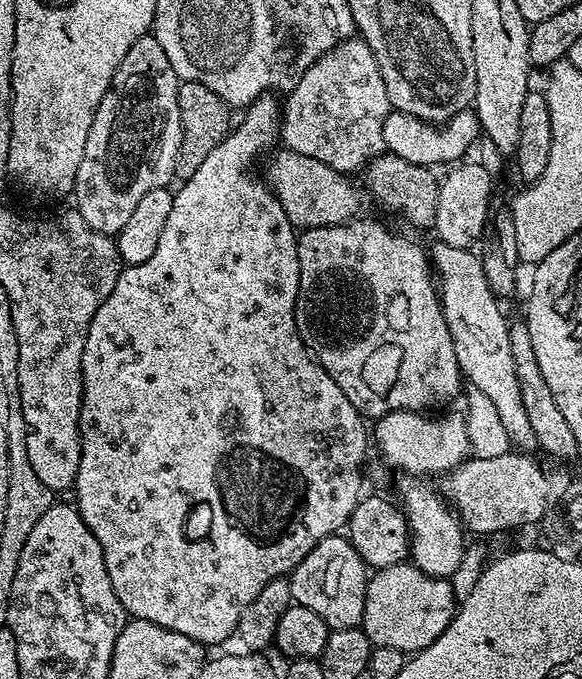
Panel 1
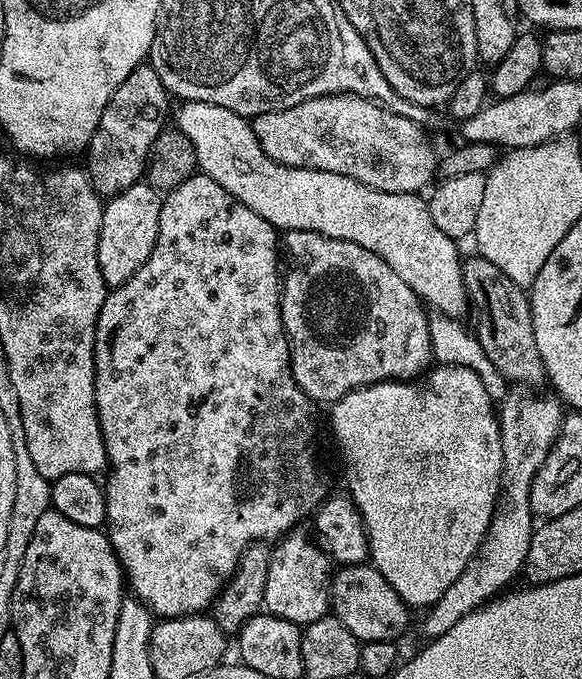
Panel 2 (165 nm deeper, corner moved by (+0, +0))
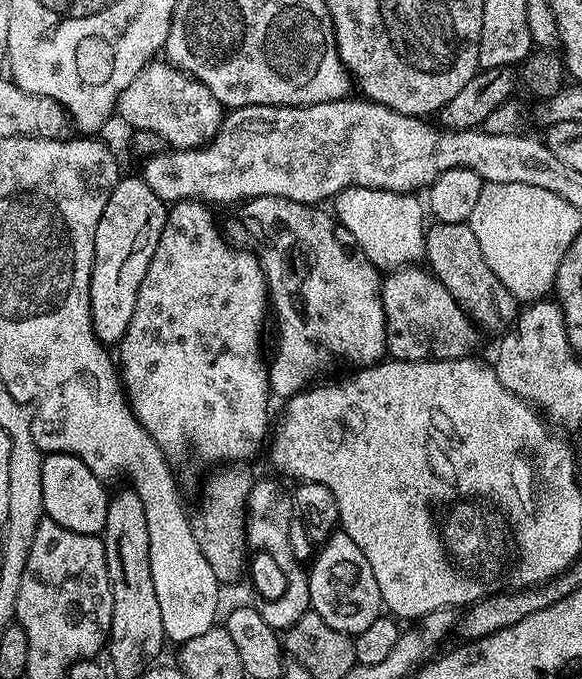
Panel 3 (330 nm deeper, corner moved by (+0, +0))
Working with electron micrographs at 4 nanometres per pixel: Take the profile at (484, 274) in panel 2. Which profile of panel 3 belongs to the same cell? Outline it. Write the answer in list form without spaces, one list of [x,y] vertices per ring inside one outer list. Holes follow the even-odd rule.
[[[449,220],[436,222],[427,229],[424,251],[430,271],[440,280],[452,297],[459,302],[464,311],[476,321],[485,333],[503,334],[516,322],[518,302],[514,294],[502,284],[498,274],[490,270],[486,257],[482,254],[482,246],[478,246],[478,238],[474,238],[471,223],[455,224]]]

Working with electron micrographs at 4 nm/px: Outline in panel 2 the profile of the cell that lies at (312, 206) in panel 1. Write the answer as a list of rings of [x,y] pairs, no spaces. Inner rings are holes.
[[[185,101],[179,106],[174,112],[175,127],[190,140],[197,169],[218,182],[218,186],[238,202],[250,206],[254,214],[266,218],[273,228],[321,232],[377,252],[429,309],[457,318],[469,315],[470,305],[462,278],[464,266],[462,255],[456,249],[459,248],[457,241],[438,230],[423,195],[383,192],[346,174],[279,164],[262,150],[251,123],[234,114],[234,110],[194,101]]]

